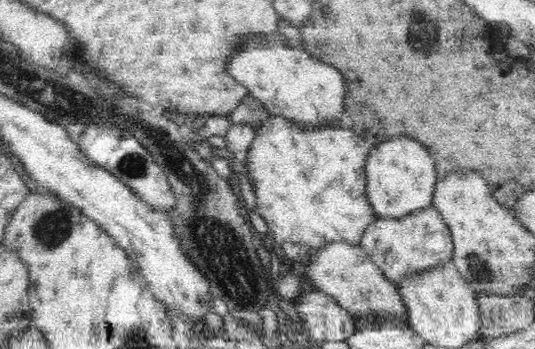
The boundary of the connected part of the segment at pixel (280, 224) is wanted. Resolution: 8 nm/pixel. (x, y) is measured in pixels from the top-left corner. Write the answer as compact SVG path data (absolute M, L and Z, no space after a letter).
M272 116L268 122L256 127L256 138L245 162L256 196L256 210L265 220L272 240L288 258L306 265L310 264L318 250L329 244L345 242L361 246L364 232L380 217L370 203L366 189L366 162L371 147L351 127L326 126L322 130L304 132L294 122L278 116Z

